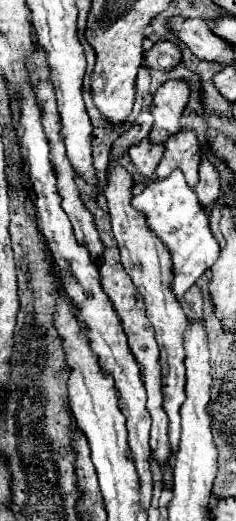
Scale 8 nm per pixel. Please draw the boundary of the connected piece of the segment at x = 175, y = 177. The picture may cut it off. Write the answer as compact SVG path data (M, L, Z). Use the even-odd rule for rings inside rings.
M175 170L165 180L143 184L143 192L133 196L131 204L145 216L151 232L155 232L155 236L169 250L173 264L171 292L175 292L175 296L181 298L199 280L199 276L211 268L211 264L219 256L219 244L209 230L209 212L199 204L197 194L187 186L181 170Z

